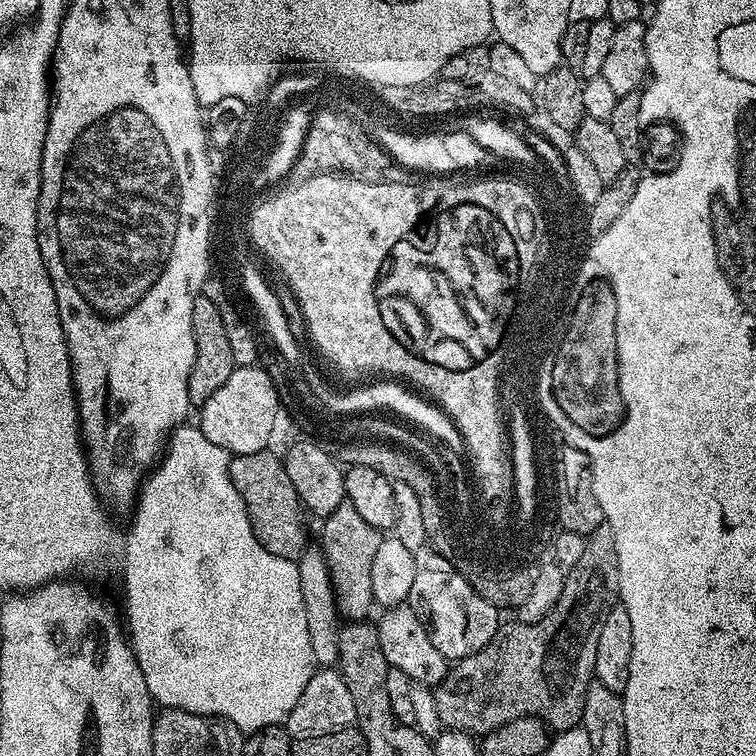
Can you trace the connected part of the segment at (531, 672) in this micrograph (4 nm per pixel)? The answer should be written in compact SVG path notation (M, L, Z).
M605 523L595 526L586 536L580 565L572 574L562 598L558 598L554 610L550 610L546 618L533 624L505 623L482 650L449 667L446 678L434 688L438 717L443 727L454 732L485 734L524 716L536 717L556 732L577 727L584 718L586 690L594 680L598 633L602 631L602 622L606 622L606 614L617 607L619 599L618 554L614 550L614 534Z

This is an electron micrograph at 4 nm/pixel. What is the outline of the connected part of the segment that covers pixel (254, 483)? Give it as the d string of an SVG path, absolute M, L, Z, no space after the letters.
M265 450L232 456L228 465L230 482L234 482L234 490L238 490L238 494L242 494L242 502L246 502L248 517L258 542L262 542L262 546L266 546L266 550L278 558L299 561L310 544L308 532L304 529L306 512L286 474L283 459L275 456L272 450Z

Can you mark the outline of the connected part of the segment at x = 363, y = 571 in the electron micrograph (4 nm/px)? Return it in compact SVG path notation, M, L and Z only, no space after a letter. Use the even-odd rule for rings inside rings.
M347 502L340 504L334 514L323 517L322 524L324 529L320 532L318 544L330 570L340 615L348 622L367 621L376 604L370 574L374 570L374 558L382 539L381 529L370 526L370 522L365 522L358 510L354 510L354 506Z

